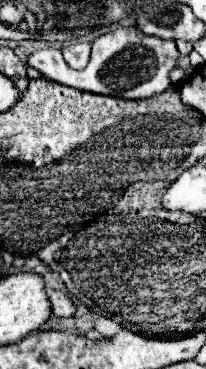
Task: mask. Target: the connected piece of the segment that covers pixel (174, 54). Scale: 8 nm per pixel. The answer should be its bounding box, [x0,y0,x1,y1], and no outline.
[28,27,180,99]

